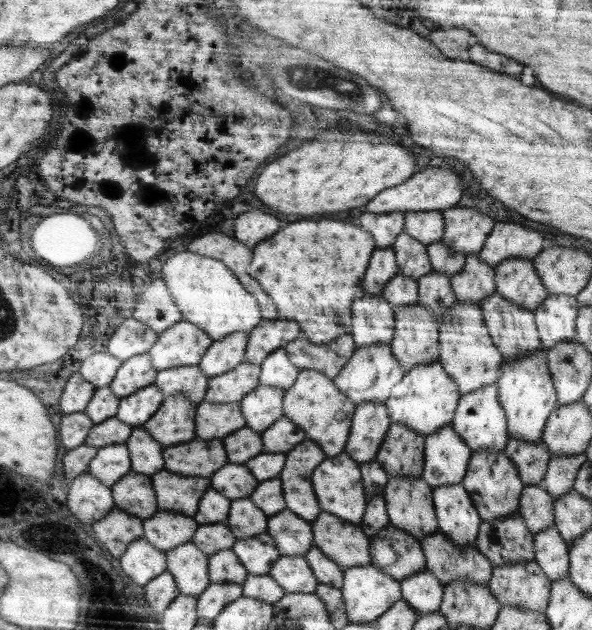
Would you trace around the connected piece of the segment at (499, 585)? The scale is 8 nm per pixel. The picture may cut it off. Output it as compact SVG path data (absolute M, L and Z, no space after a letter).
M536 559L528 563L506 563L493 567L490 592L502 608L516 607L545 613L552 596L552 583Z

